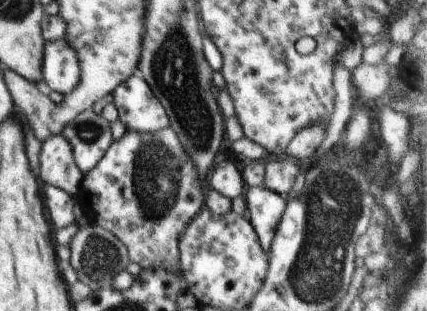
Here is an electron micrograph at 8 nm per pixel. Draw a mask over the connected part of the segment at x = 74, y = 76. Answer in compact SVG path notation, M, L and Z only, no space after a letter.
M65 38L45 41L43 78L51 90L68 95L80 81L80 60Z

